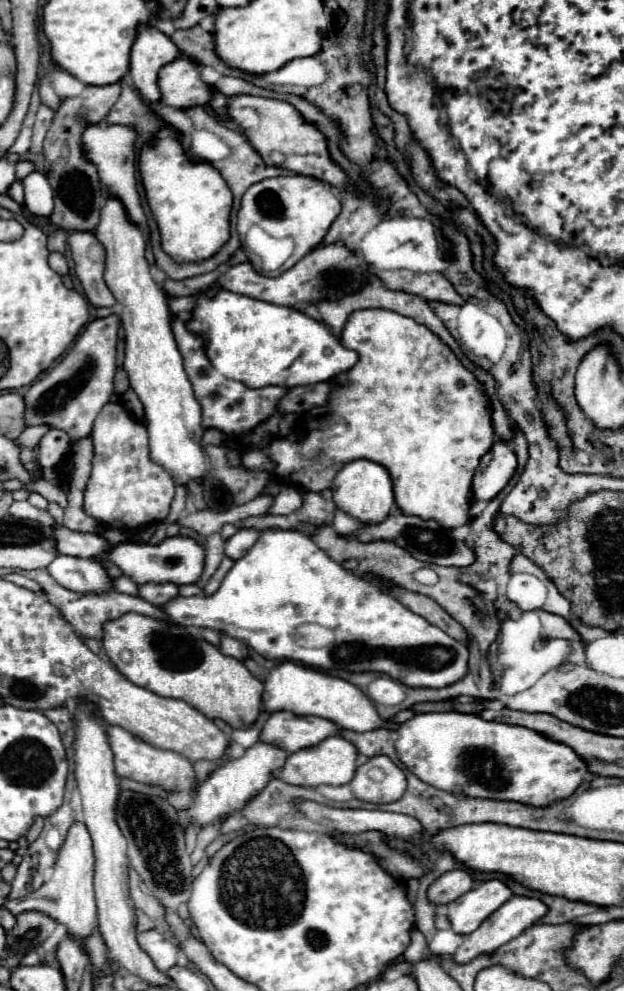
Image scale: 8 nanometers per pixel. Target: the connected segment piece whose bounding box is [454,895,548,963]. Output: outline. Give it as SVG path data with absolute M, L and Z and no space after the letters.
M514 895L500 909L496 909L474 933L470 933L470 935L464 937L464 943L454 953L454 961L456 963L468 963L470 959L482 955L482 953L496 951L500 945L504 945L510 939L518 937L524 929L528 929L534 923L538 923L546 913L548 913L548 907L540 899L536 899L536 897L524 897L524 895Z

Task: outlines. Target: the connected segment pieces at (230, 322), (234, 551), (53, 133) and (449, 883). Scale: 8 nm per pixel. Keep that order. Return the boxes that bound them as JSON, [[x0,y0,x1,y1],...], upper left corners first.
[[188,289,358,389],[224,527,258,559],[44,81,122,231],[428,869,474,905]]

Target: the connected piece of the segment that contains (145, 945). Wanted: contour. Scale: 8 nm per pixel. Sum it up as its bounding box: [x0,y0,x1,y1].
[138,929,178,973]

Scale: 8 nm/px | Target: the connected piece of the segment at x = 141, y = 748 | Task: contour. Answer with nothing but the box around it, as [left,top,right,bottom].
[108,727,196,809]

